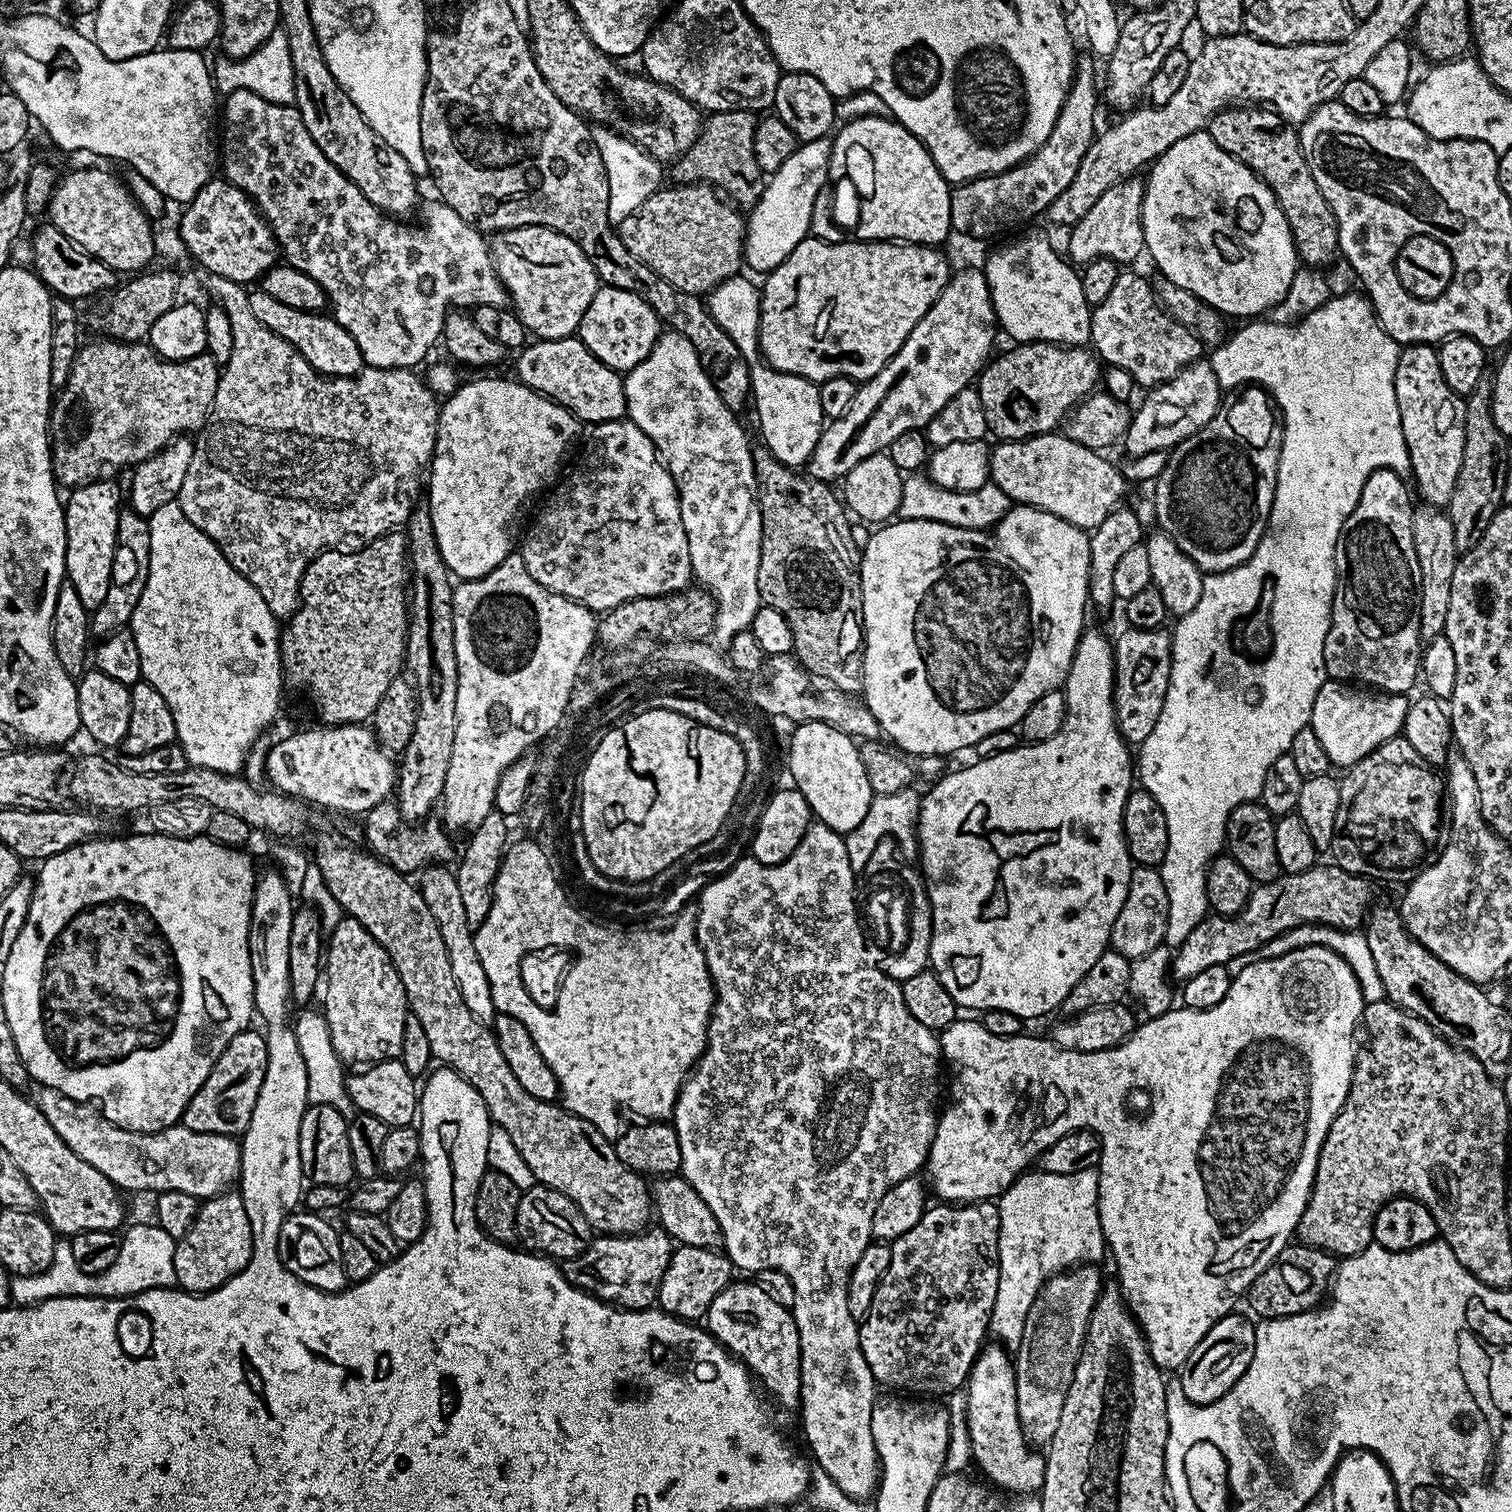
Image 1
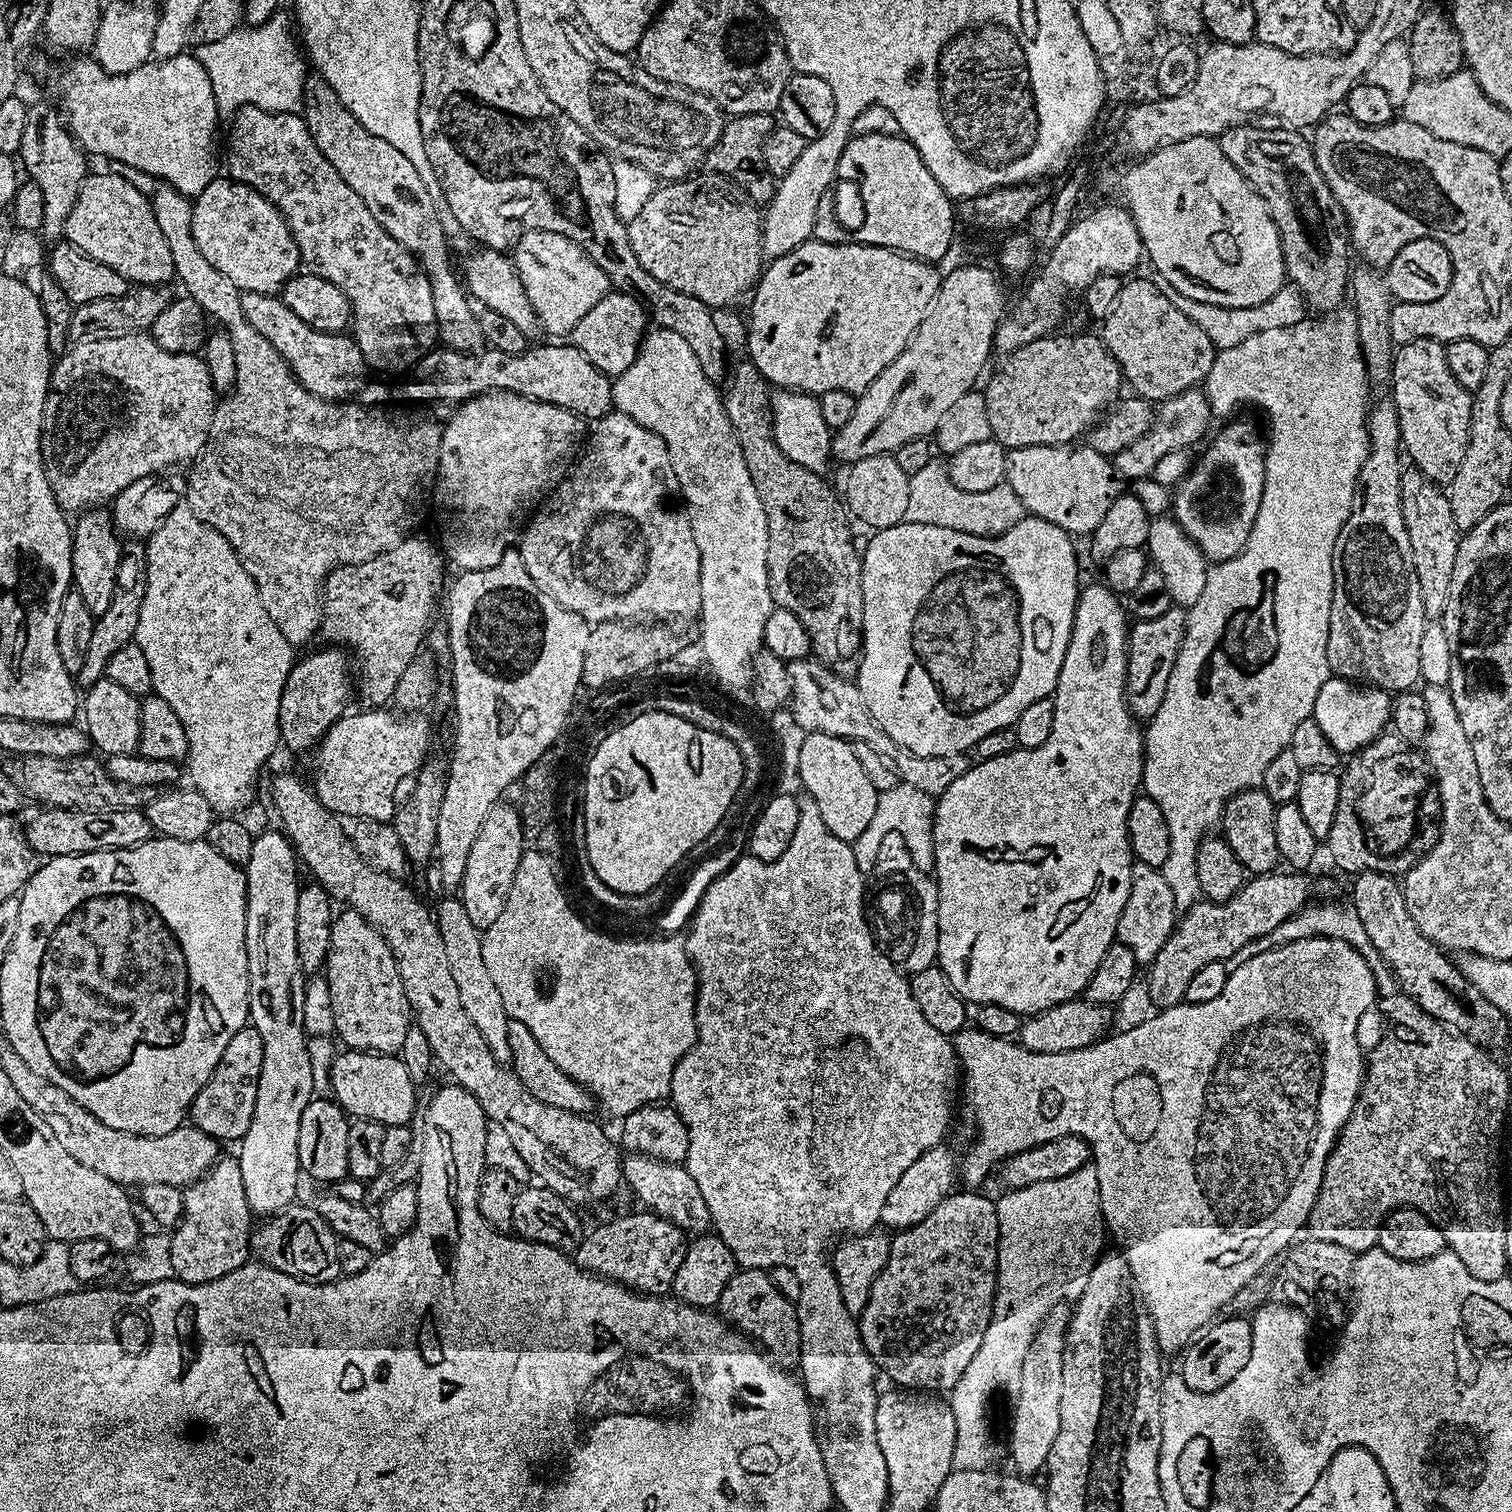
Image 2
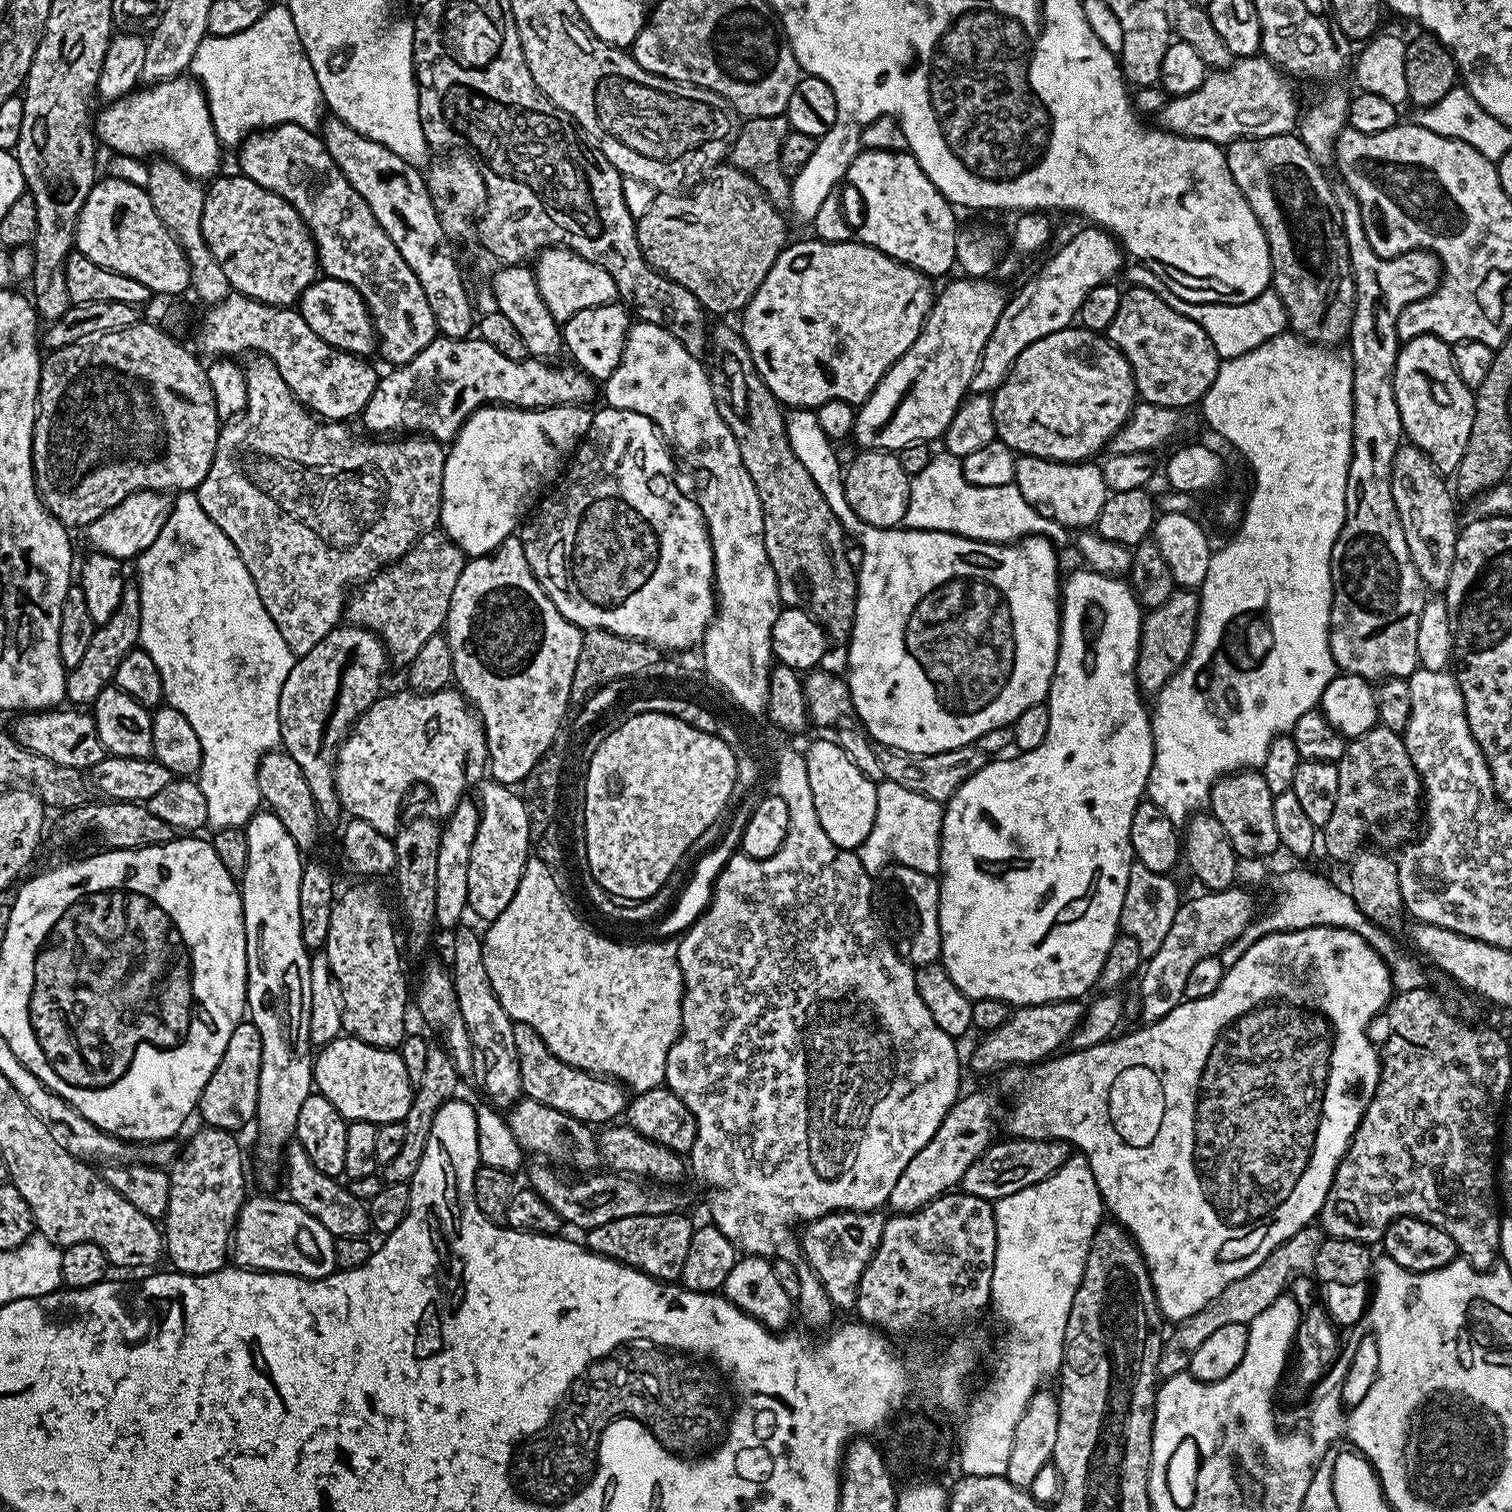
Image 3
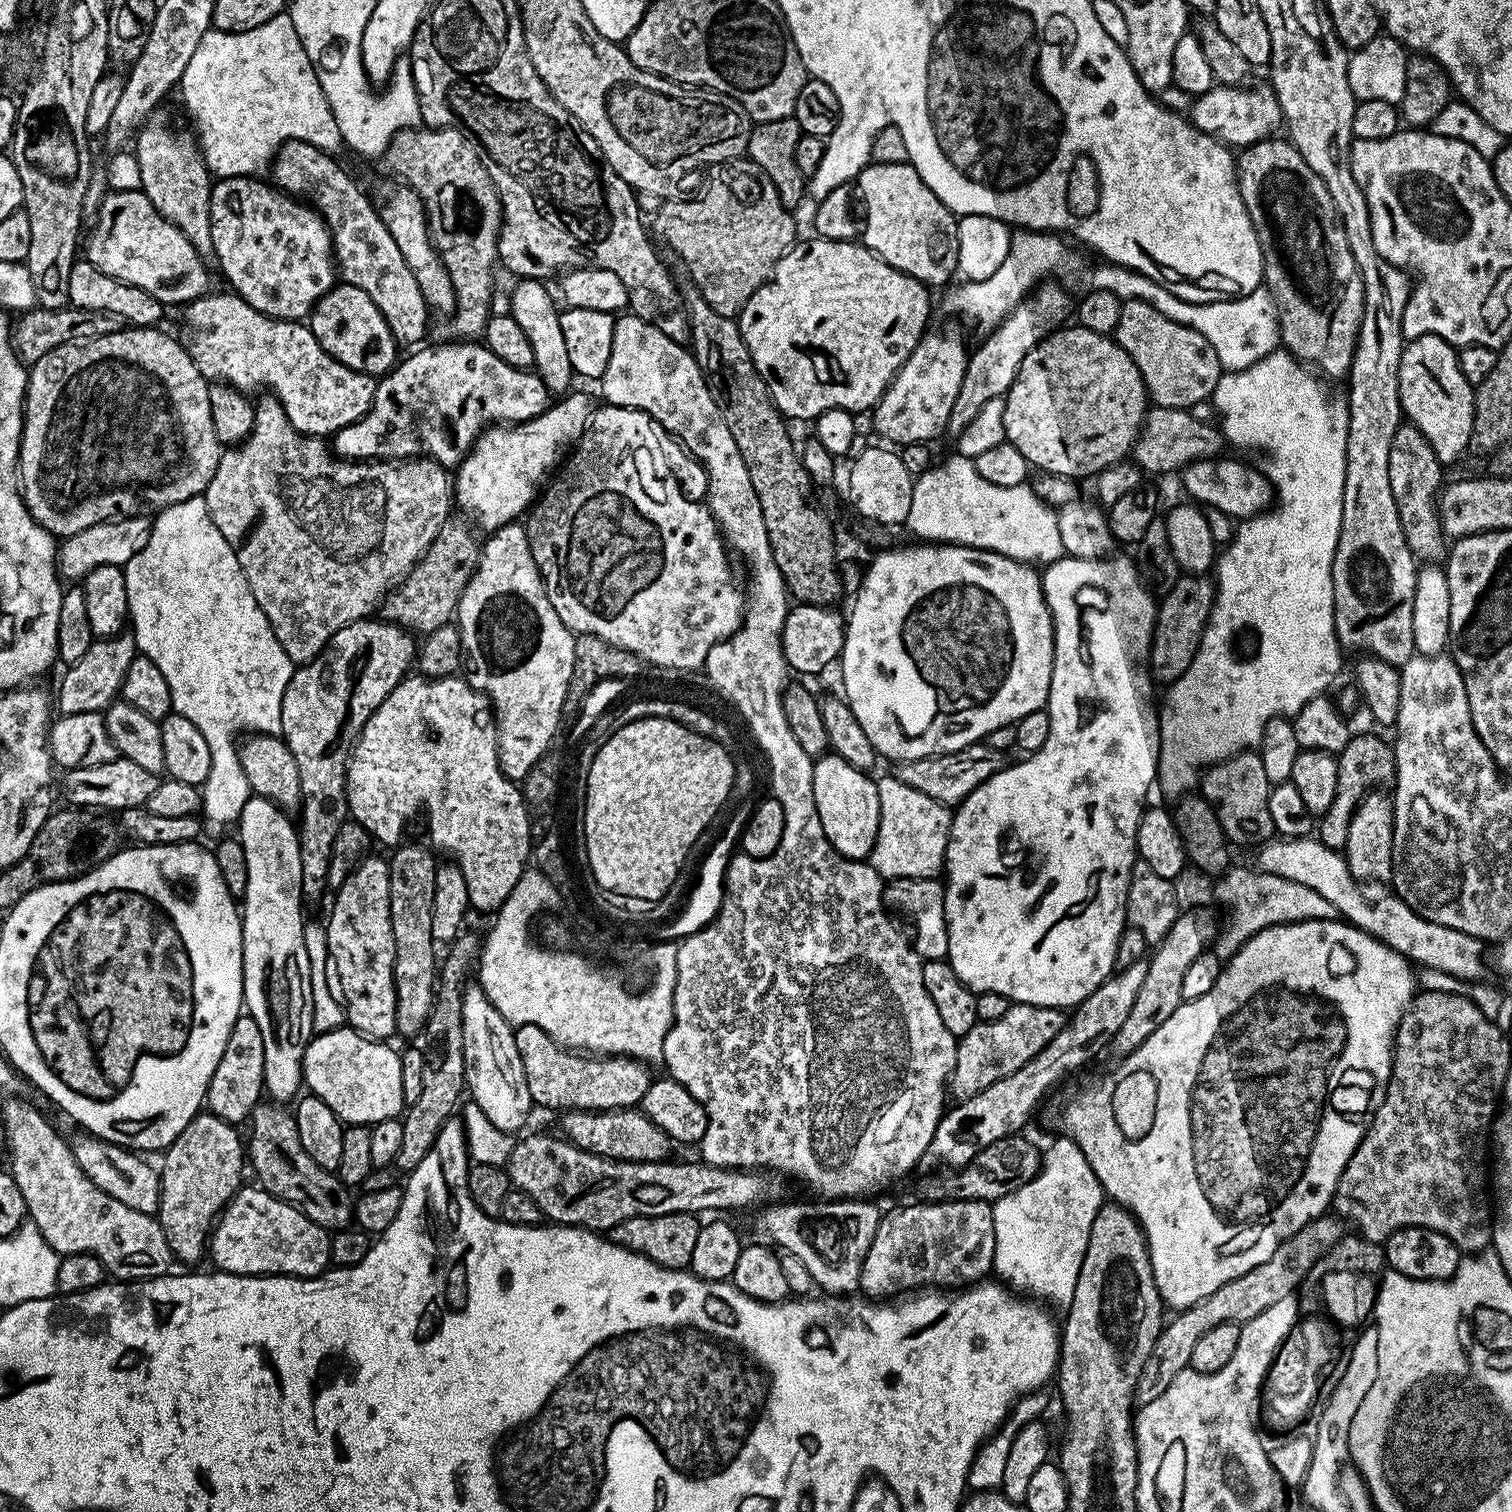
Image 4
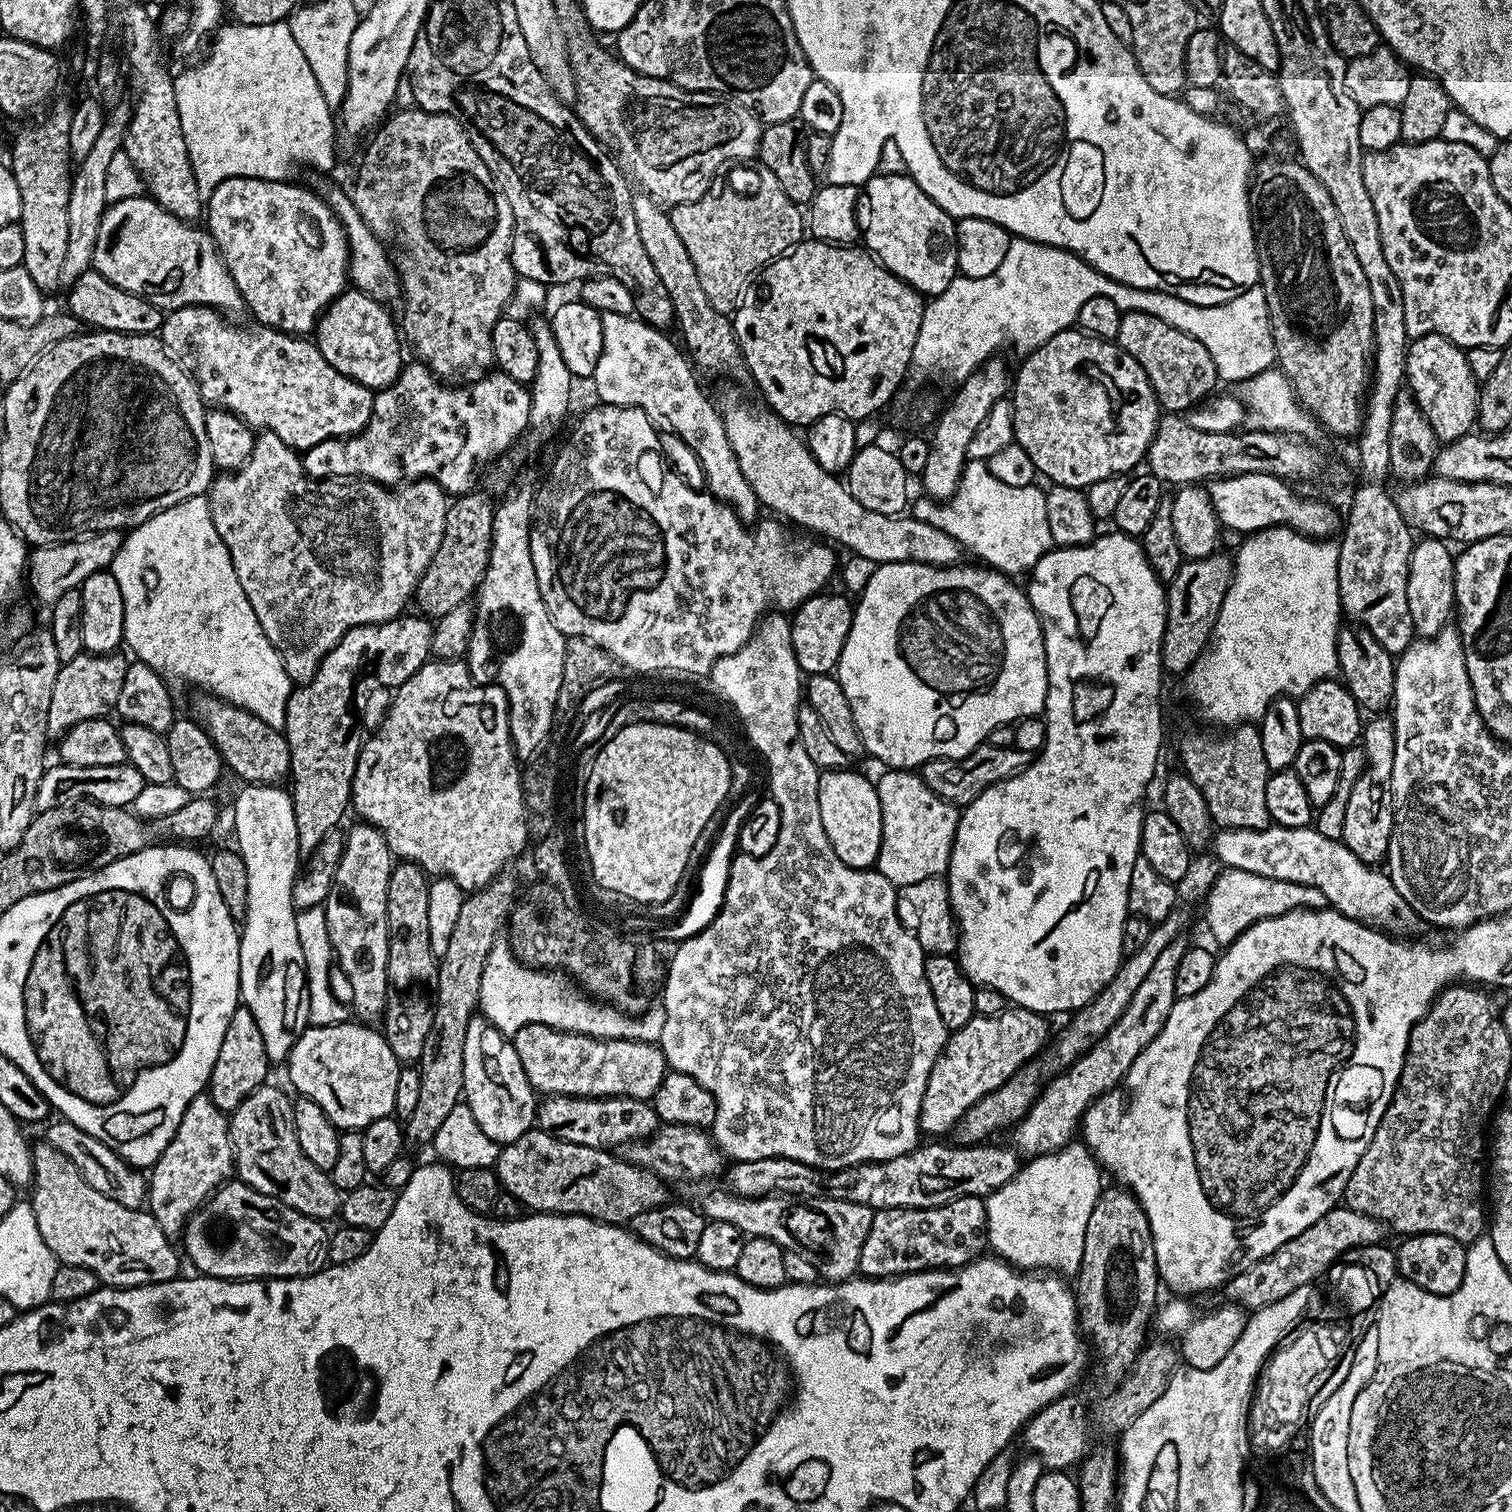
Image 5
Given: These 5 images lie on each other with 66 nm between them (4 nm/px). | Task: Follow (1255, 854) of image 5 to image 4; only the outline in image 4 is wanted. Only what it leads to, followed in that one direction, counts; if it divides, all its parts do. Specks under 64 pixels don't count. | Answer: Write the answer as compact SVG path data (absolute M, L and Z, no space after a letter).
M1273 838L1259 852L1259 871L1280 875L1317 891L1322 898L1333 904L1347 923L1361 928L1363 932L1369 932L1375 940L1381 940L1387 948L1393 948L1413 965L1440 970L1458 979L1483 981L1487 977L1484 976L1488 972L1484 965L1485 941L1470 934L1462 934L1462 930L1454 930L1450 926L1422 918L1395 894L1368 900L1367 894L1360 889L1363 888L1361 881L1352 876L1343 855L1335 848L1326 847L1319 838Z

